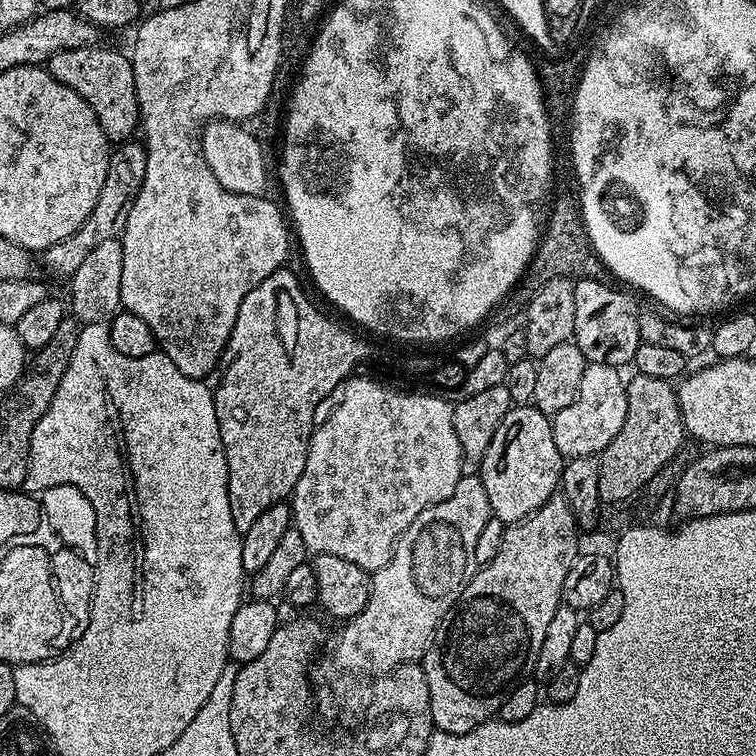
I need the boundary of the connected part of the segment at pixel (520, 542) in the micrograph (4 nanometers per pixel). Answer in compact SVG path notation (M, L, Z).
M561 494L551 496L541 508L534 510L534 514L530 514L525 520L519 520L517 524L509 524L505 527L504 541L498 554L494 554L492 561L483 565L469 580L468 585L462 590L460 599L456 602L450 619L437 632L436 639L432 641L432 647L424 655L422 667L426 674L426 682L430 686L430 714L435 731L446 734L466 734L478 725L485 724L487 720L493 719L499 713L502 702L506 702L506 698L512 693L513 688L535 669L538 650L542 650L542 642L546 638L546 626L554 619L554 610L558 610L562 606L564 598L562 586L566 582L566 574L570 574L570 566L574 566L577 556L582 552L576 532L578 533L576 516L573 514L571 506L567 504L567 498Z

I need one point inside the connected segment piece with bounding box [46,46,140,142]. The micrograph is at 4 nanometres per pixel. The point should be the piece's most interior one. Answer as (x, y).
(104, 78)

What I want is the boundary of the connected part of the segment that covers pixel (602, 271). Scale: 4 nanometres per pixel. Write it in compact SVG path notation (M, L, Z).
M561 198L555 201L542 229L540 247L536 249L536 254L532 257L530 276L533 276L536 282L554 278L566 278L573 282L609 279L608 267L596 253L592 239L588 237L588 232L584 228L584 217L575 203L565 203Z

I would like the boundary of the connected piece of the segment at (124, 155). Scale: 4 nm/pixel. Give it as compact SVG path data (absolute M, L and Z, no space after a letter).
M124 142L111 149L106 182L98 194L98 202L90 218L86 218L86 222L82 222L82 226L78 226L78 230L74 230L70 238L62 238L62 242L44 249L42 259L54 275L71 278L78 270L78 266L81 266L82 262L89 257L90 250L101 245L103 241L117 238L123 233L126 218L130 218L130 210L134 206L134 198L138 198L138 190L142 190L142 178L146 178L147 152L143 143L132 143Z

